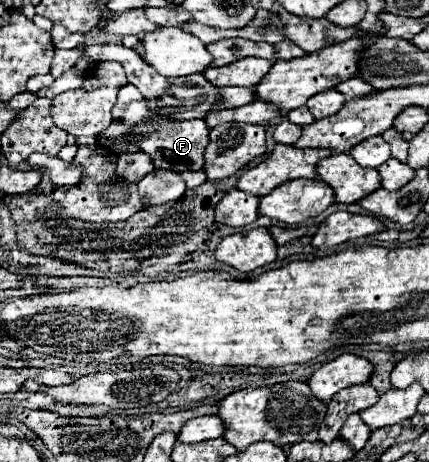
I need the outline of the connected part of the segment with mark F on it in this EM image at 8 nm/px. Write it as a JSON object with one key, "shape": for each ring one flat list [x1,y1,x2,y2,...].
{"shape":[[125,85,119,91,119,99,113,107,111,125,99,133,103,137,103,145,111,149,115,155,125,153,147,153,153,159,155,169,167,169,175,173,183,171,199,171,203,167,203,151,209,143,209,127,203,119,175,119,159,115,155,109,147,107,147,101,133,85]]}

